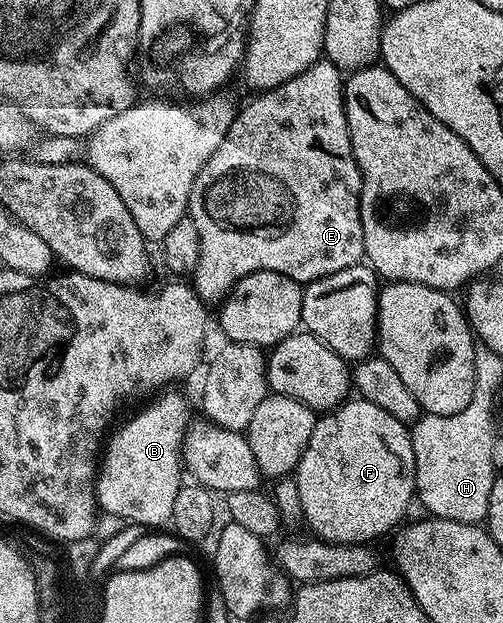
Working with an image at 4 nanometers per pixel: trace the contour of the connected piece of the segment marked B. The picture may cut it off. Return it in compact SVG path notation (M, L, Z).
M179 390L156 395L132 420L110 433L95 477L95 499L103 512L117 514L124 522L149 524L145 526L163 526L170 521L177 490L185 480L181 453L187 425L193 419L186 398L175 391Z

